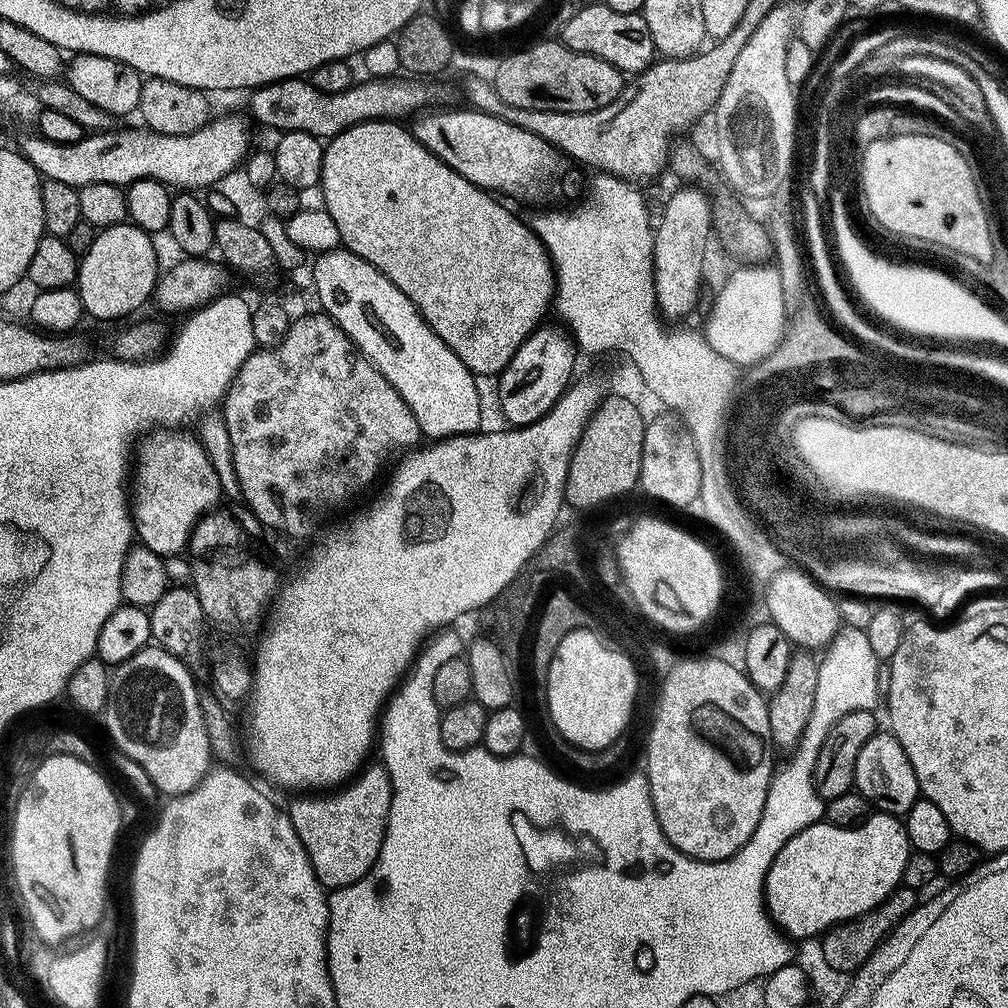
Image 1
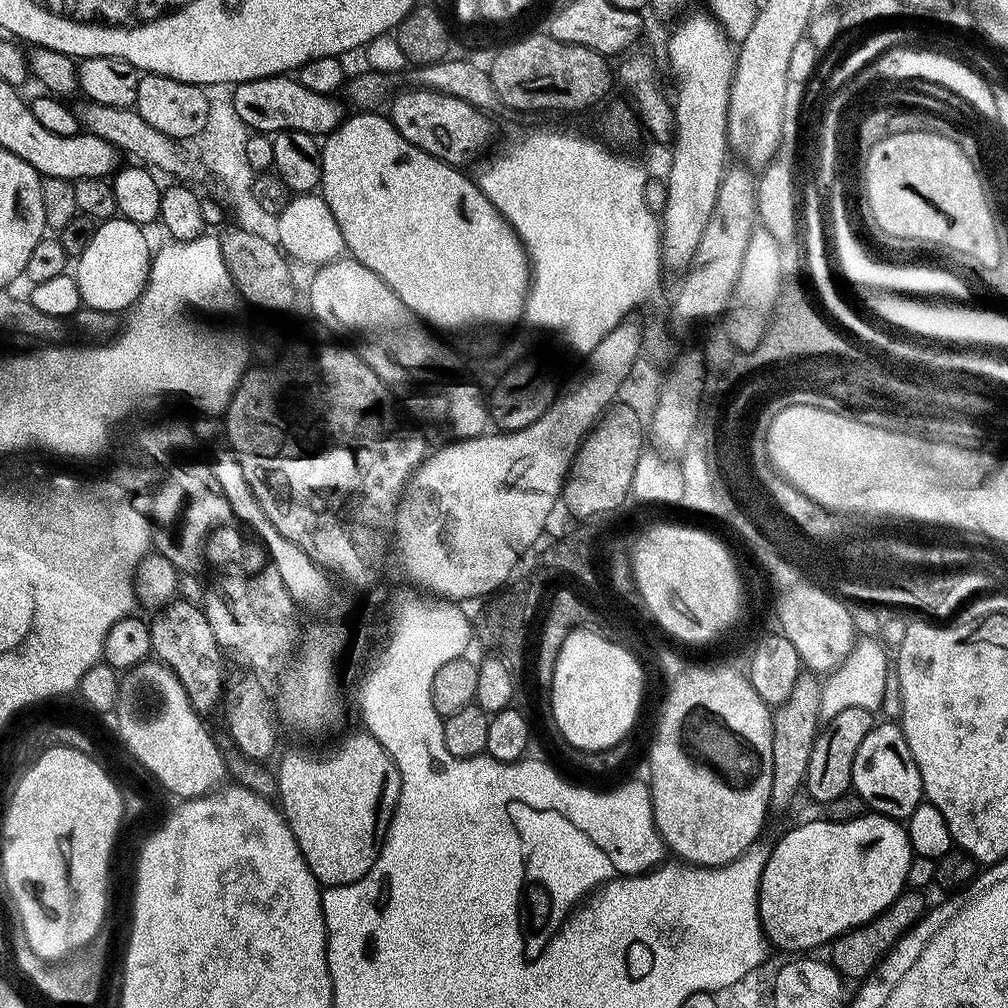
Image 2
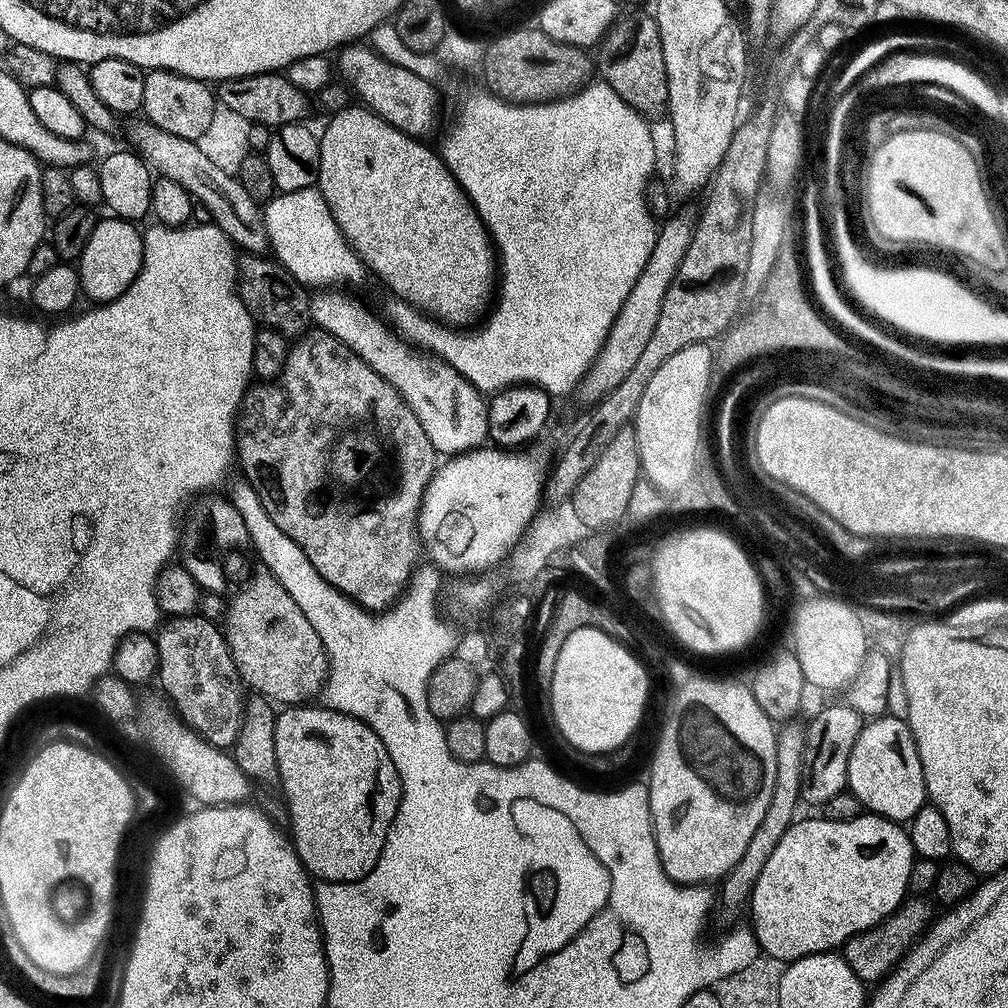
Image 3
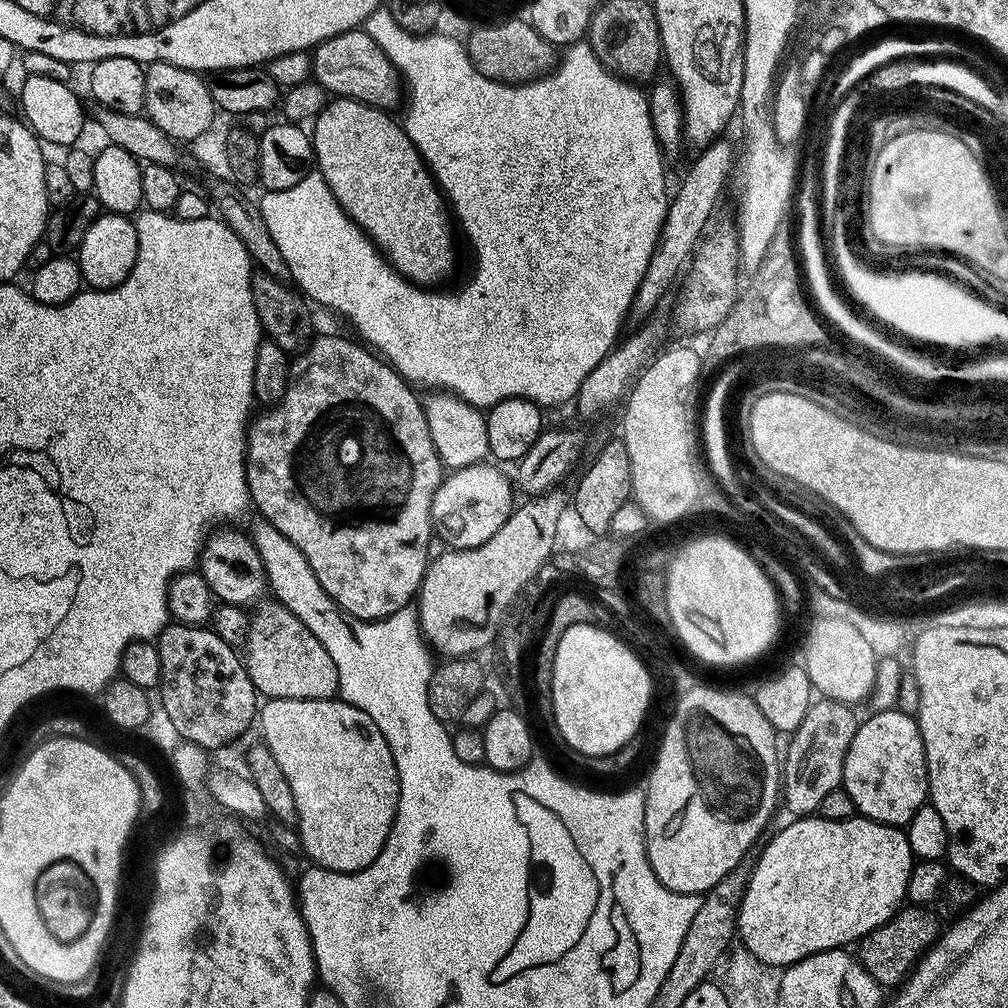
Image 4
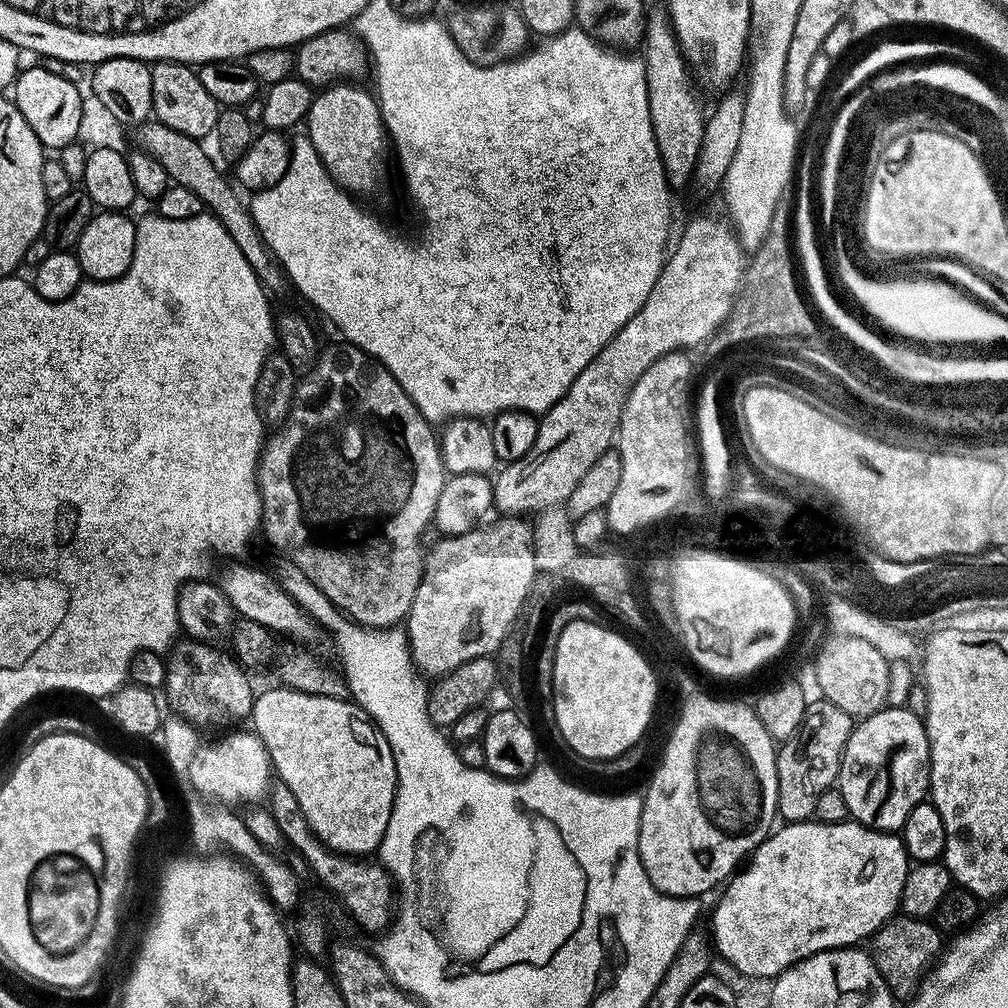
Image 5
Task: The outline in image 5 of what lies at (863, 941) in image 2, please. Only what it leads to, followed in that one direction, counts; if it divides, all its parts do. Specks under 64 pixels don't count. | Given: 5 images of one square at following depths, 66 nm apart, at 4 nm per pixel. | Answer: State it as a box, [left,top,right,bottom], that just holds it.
[870,915,942,1002]

